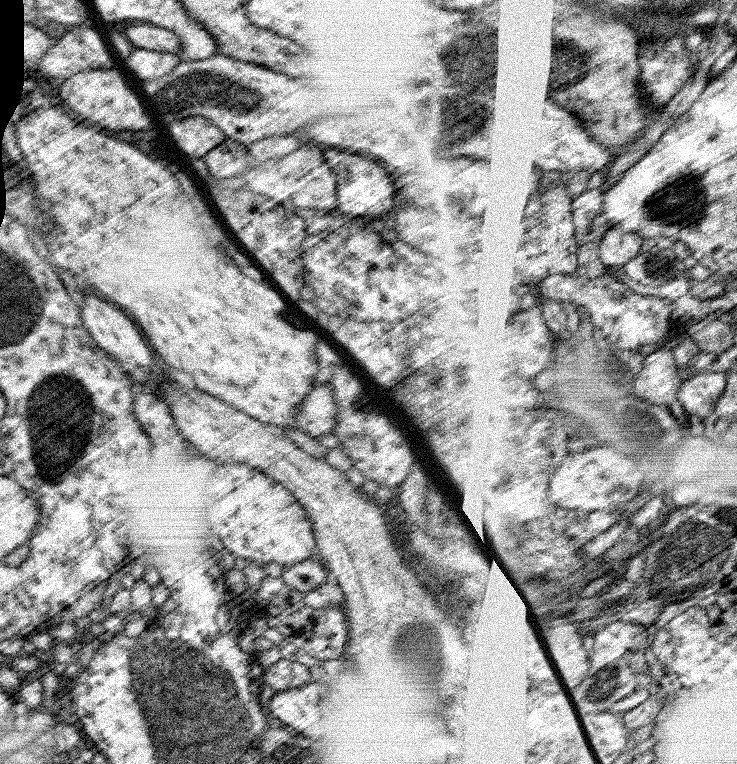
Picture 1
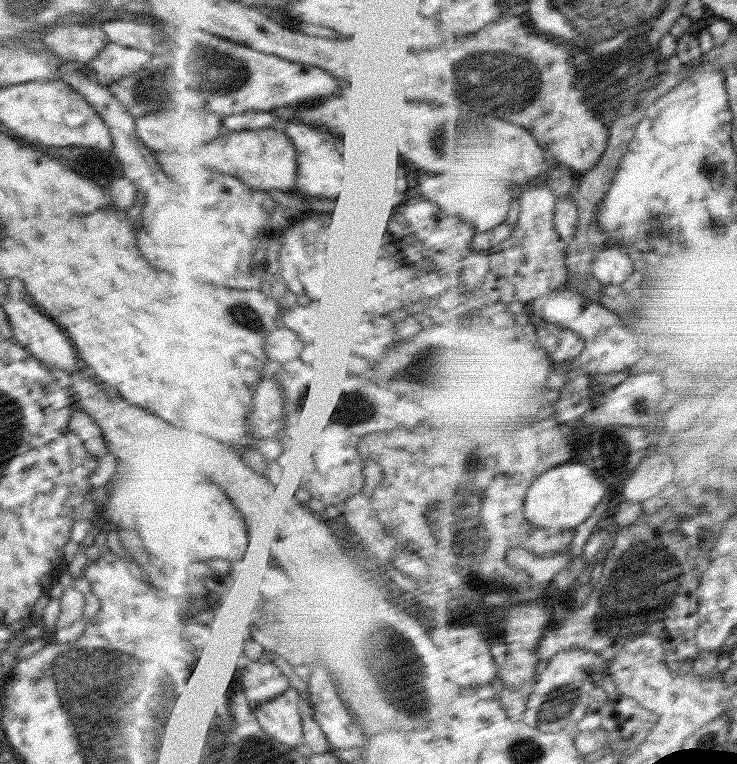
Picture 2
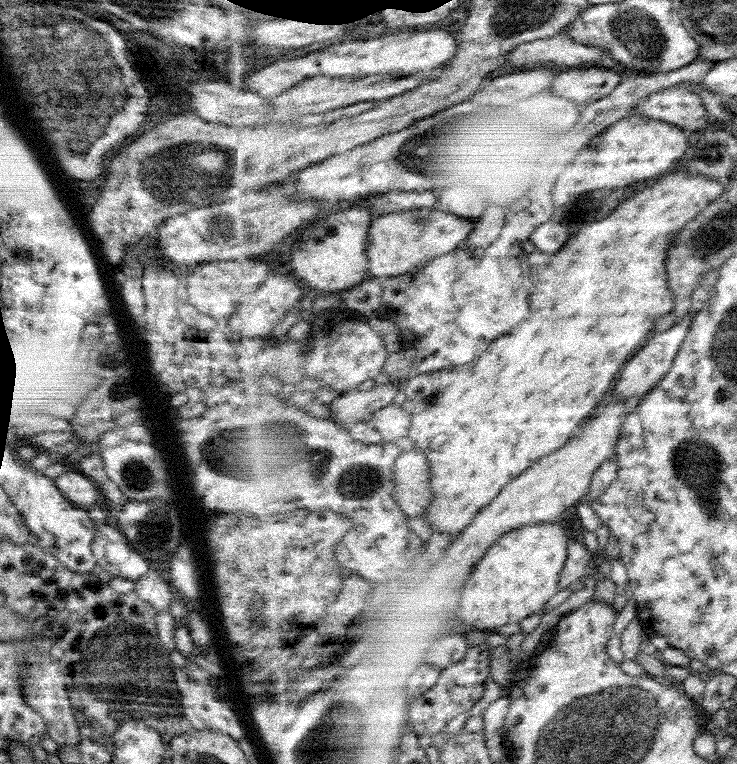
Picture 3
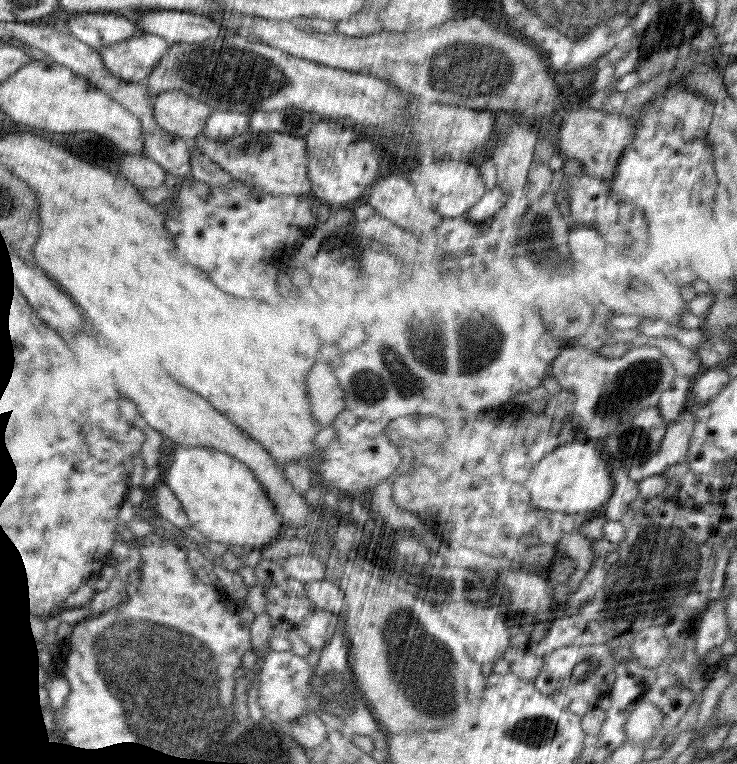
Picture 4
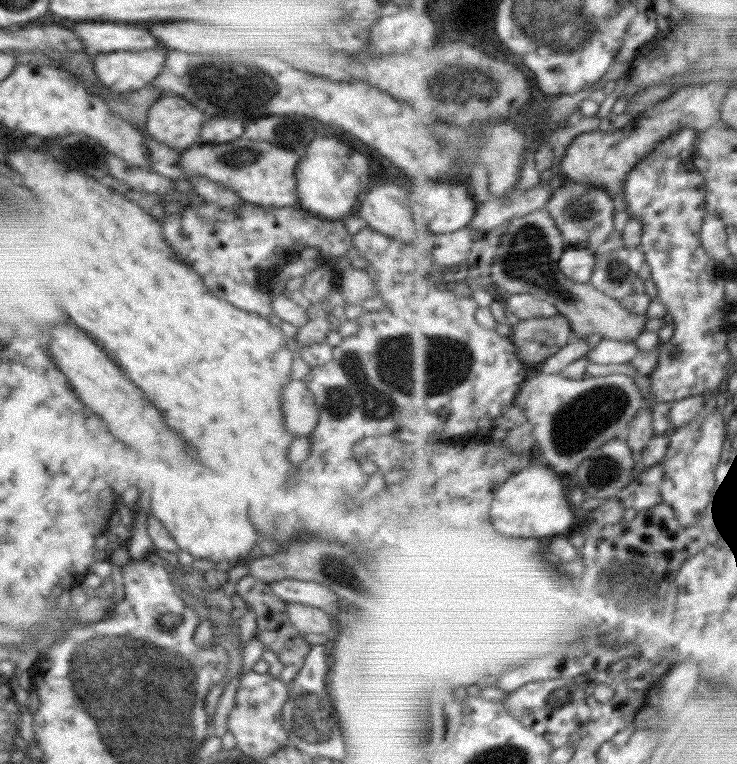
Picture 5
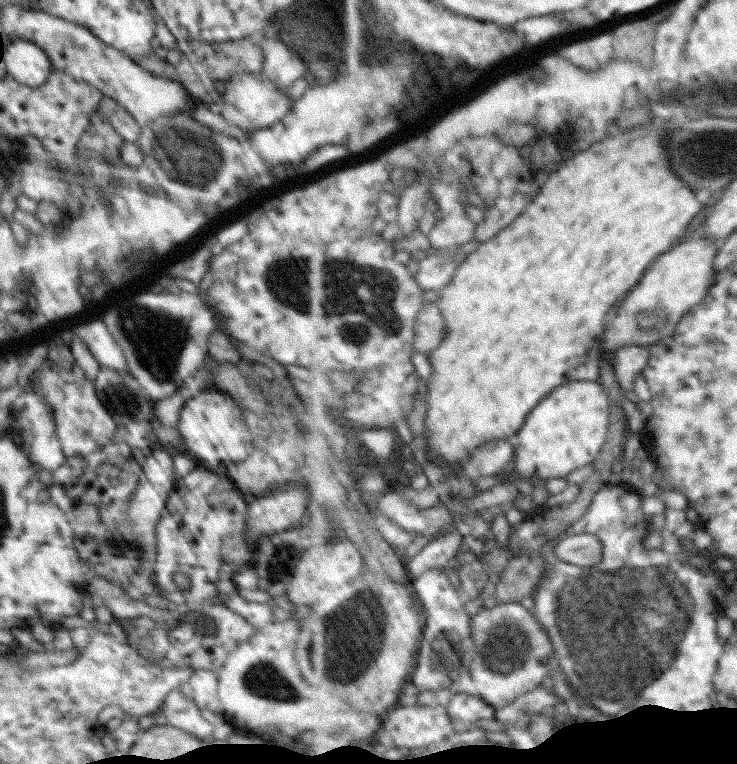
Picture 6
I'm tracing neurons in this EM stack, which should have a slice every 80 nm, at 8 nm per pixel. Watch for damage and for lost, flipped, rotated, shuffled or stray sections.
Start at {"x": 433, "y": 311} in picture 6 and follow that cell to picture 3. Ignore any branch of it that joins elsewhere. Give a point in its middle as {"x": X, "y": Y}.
{"x": 410, "y": 474}

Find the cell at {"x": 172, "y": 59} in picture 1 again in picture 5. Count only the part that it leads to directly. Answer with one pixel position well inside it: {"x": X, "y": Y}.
{"x": 123, "y": 72}

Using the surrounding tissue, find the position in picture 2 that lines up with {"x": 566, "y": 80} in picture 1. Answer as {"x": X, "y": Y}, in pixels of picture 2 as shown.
{"x": 523, "y": 98}

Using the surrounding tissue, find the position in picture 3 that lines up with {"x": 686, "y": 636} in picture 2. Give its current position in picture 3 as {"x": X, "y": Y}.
{"x": 84, "y": 719}

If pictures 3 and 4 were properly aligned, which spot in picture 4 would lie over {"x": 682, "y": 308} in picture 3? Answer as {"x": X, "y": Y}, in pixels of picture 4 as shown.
{"x": 20, "y": 259}

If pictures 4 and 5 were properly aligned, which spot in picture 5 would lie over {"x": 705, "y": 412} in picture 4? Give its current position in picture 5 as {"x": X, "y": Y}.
{"x": 670, "y": 440}

